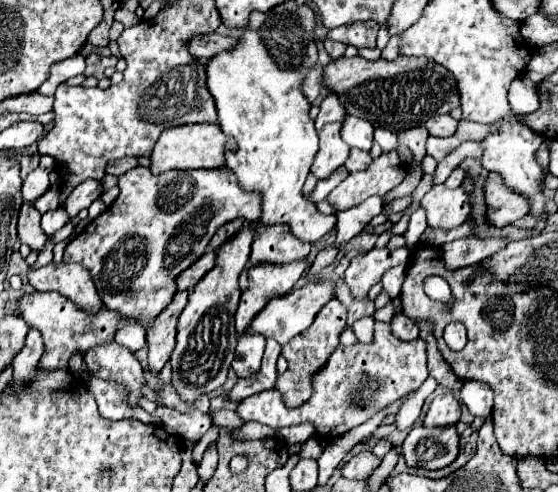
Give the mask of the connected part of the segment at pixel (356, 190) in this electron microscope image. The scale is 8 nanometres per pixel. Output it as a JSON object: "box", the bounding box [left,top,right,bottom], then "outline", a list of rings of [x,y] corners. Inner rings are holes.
{"box":[327,152,405,212],"outline":[[[383,152],[363,172],[349,172],[349,176],[327,196],[327,202],[335,212],[343,212],[359,206],[369,196],[385,196],[405,178],[405,166],[397,152]]]}

